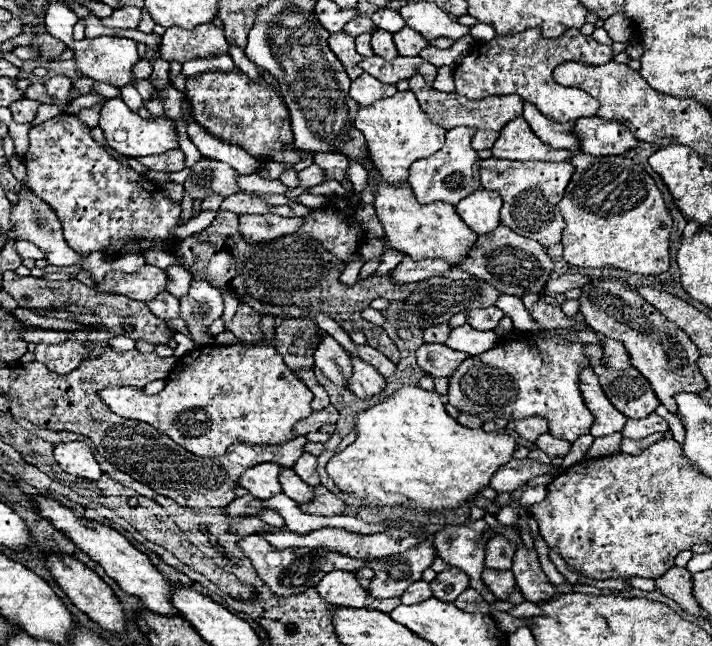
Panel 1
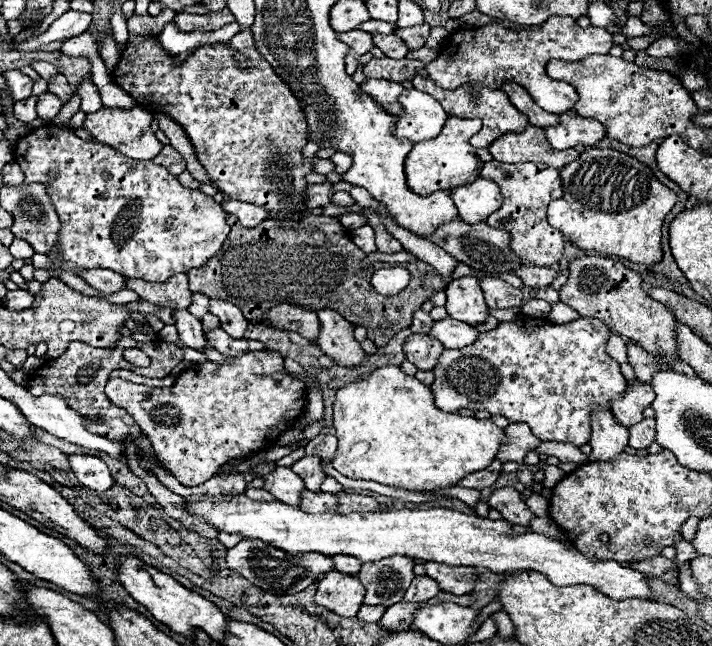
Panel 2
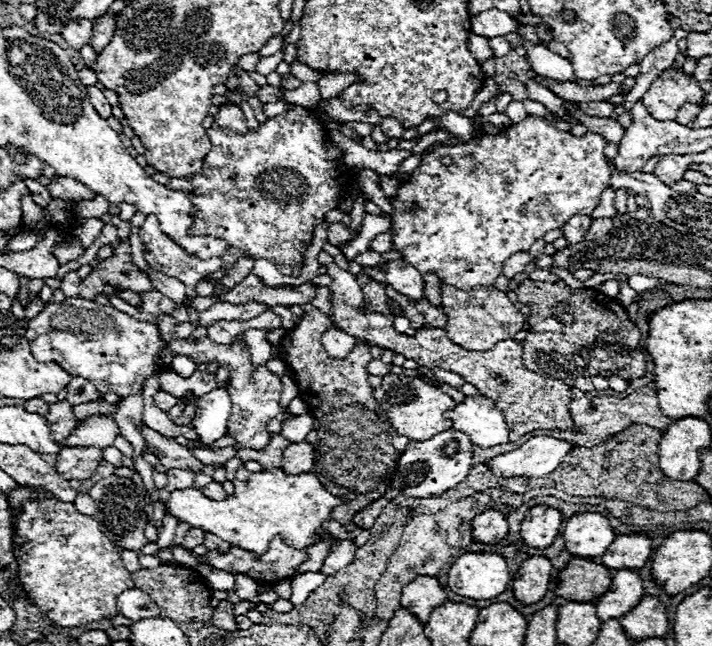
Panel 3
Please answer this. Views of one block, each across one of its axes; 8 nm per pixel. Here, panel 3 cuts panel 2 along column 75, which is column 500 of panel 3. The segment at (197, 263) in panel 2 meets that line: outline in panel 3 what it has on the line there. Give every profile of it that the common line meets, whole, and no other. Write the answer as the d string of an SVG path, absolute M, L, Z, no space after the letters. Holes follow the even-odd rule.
M538 116L512 124L504 134L488 134L480 142L460 146L440 146L426 154L420 166L412 172L412 178L404 182L398 194L392 198L394 206L394 240L392 248L402 252L402 260L414 266L420 274L436 274L446 284L460 290L474 290L476 286L494 286L502 274L504 262L542 238L548 230L562 228L568 218L576 214L592 214L600 204L604 186L610 186L610 170L606 166L606 140L596 132L586 132L576 138L568 132L554 128L550 122ZM450 156L452 166L444 166L442 158ZM418 202L418 210L412 214L408 206Z

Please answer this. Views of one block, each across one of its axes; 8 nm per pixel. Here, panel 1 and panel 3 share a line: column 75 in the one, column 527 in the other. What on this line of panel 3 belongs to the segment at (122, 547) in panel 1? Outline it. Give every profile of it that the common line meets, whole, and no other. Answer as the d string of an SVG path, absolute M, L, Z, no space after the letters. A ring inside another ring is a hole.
M540 504L530 508L526 518L522 520L522 538L528 546L548 548L560 534L560 528L562 514L556 508Z

